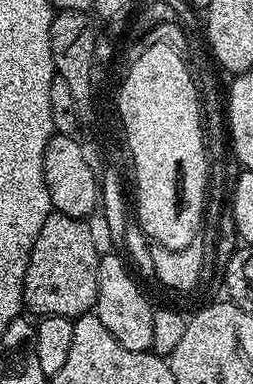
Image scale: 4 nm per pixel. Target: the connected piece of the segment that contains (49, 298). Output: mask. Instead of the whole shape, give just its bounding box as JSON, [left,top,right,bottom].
[24,212,97,320]

